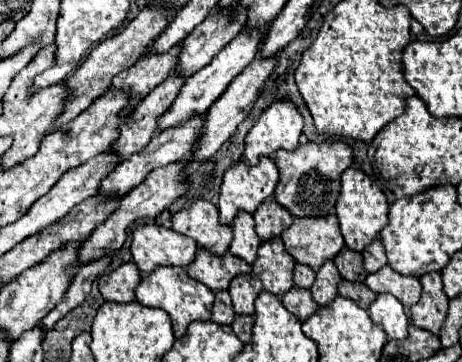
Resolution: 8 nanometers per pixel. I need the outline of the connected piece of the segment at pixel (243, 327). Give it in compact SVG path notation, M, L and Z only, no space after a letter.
M237 315L231 327L243 343L251 341L251 335L253 335L253 317L251 315Z

